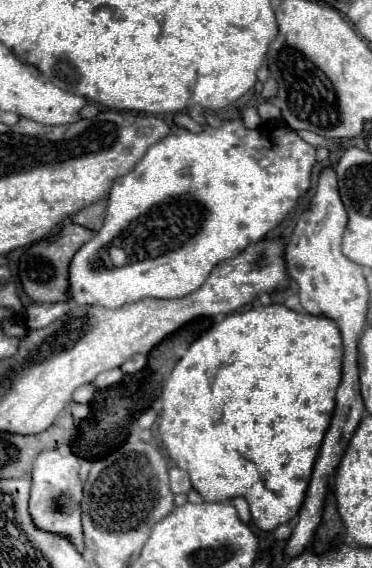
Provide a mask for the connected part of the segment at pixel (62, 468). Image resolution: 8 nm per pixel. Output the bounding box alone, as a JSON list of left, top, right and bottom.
[29,449,83,551]

